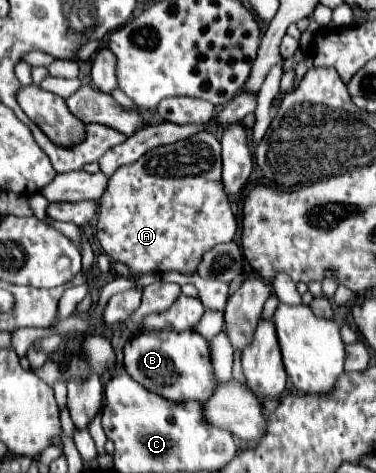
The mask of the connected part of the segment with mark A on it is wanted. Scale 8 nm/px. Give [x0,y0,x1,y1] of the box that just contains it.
[96,131,236,275]

